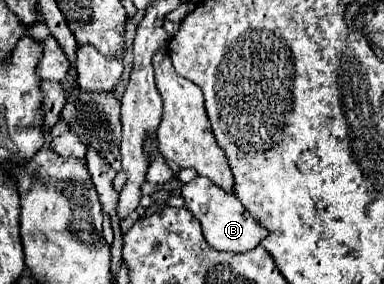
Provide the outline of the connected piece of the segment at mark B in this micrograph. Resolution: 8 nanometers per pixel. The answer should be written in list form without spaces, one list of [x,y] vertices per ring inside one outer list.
[[[197,177],[181,187],[181,195],[185,199],[185,207],[195,215],[195,219],[203,227],[203,237],[209,243],[209,247],[217,251],[231,251],[231,253],[243,253],[259,245],[259,241],[265,237],[265,229],[249,215],[249,211],[243,207],[243,203],[233,195],[225,193],[221,187],[213,185],[207,177]]]

